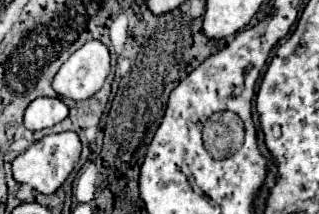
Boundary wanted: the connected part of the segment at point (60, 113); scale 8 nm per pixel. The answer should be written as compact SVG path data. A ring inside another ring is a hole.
M40 97L40 99L34 99L26 107L24 125L30 131L40 131L46 127L54 127L56 123L60 123L66 117L68 117L68 107L58 97L56 99Z

